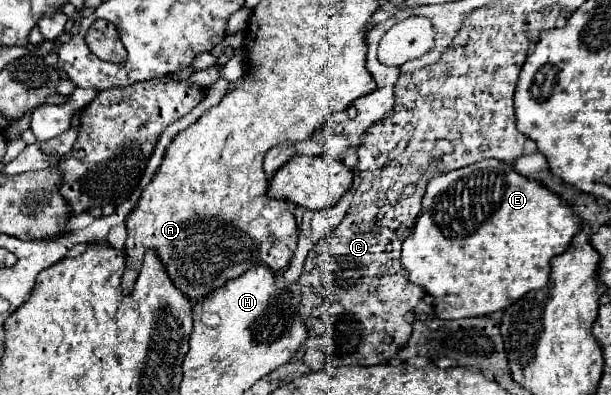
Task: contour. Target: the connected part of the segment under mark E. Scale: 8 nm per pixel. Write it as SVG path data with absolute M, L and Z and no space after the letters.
M485 159L431 179L423 197L421 215L403 243L401 265L409 271L409 279L433 297L439 319L483 317L507 309L529 291L545 287L551 259L567 251L579 229L577 217L559 195L519 175L509 163Z

